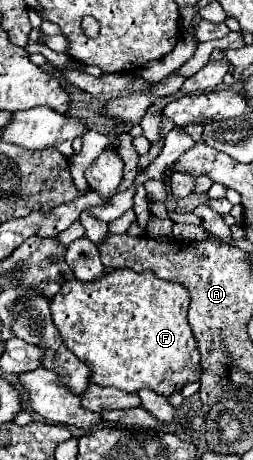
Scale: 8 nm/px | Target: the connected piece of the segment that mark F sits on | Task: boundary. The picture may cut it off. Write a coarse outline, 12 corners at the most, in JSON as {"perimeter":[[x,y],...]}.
{"perimeter":[[66,281],[50,311],[90,383],[166,397],[202,375],[188,291]]}

